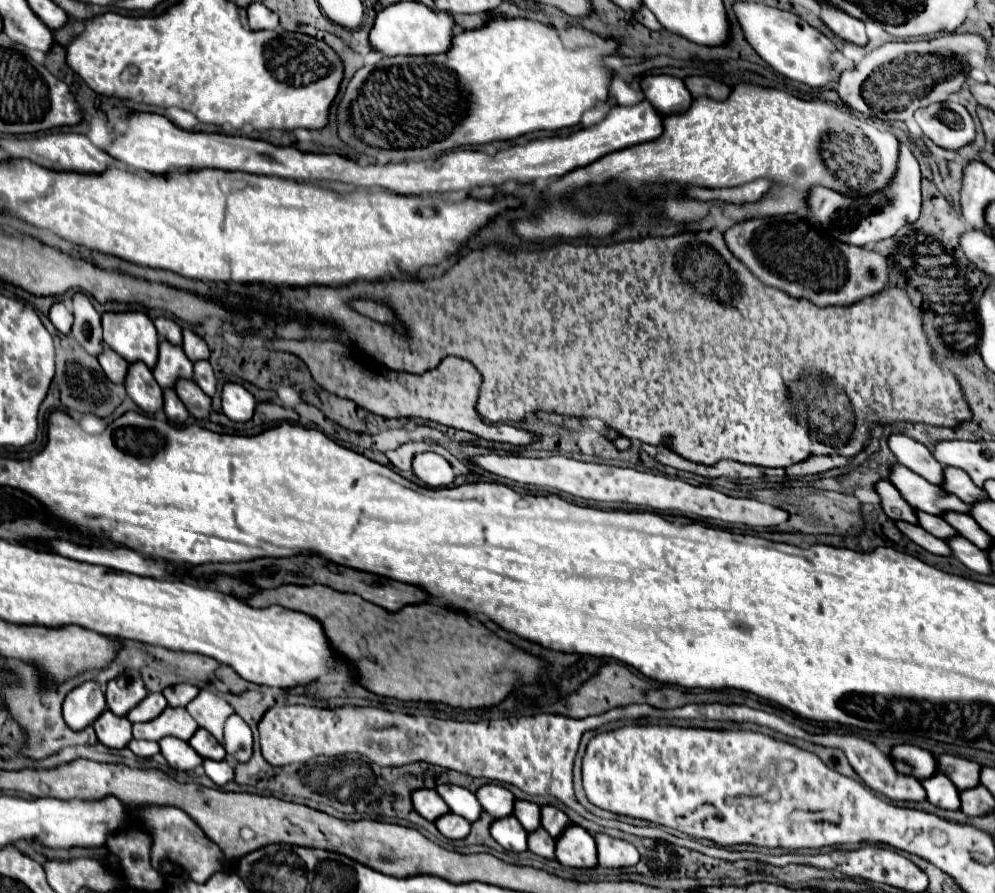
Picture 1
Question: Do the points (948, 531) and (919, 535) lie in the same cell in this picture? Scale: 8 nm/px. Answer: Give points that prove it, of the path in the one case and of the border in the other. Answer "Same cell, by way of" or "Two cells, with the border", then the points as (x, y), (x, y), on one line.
Two cells, with the border (919, 525), (922, 528), (924, 528), (924, 530), (930, 532), (930, 534), (933, 534), (934, 536), (940, 538), (940, 540), (947, 541)

